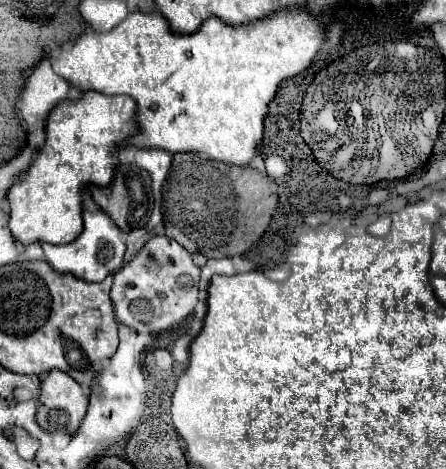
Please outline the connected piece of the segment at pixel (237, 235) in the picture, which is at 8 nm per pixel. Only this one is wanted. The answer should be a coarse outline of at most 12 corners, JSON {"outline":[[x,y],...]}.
{"outline":[[174,155],[166,235],[210,259],[262,237],[276,189],[250,167]]}

